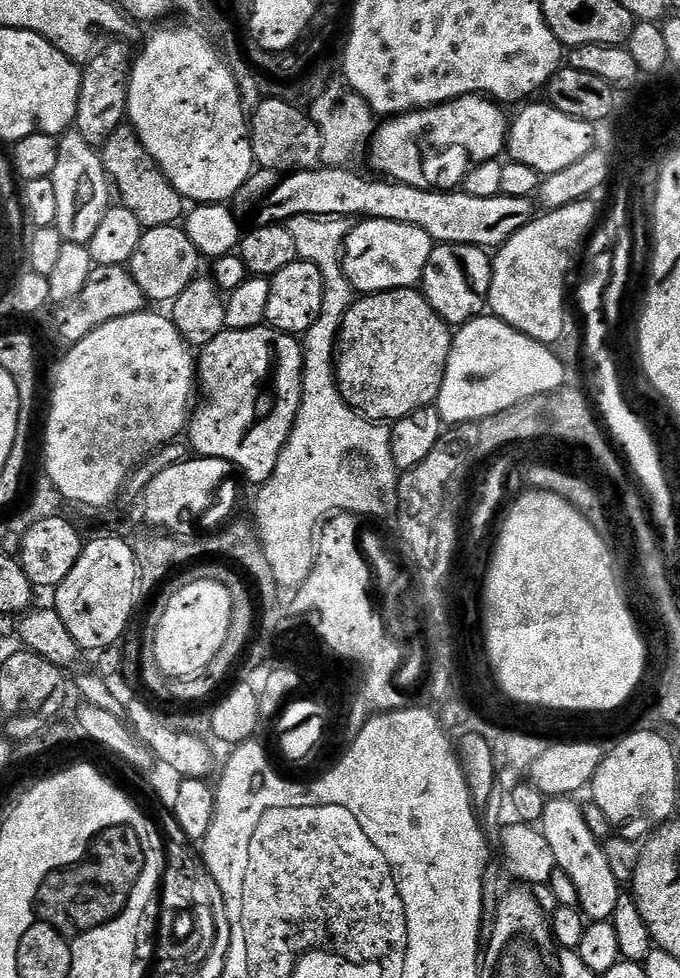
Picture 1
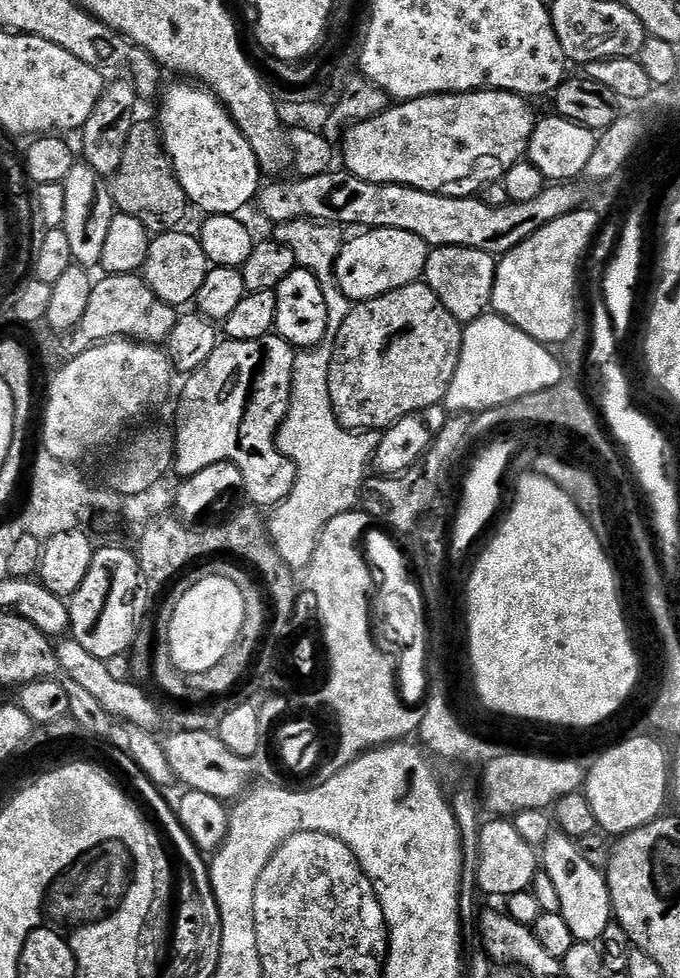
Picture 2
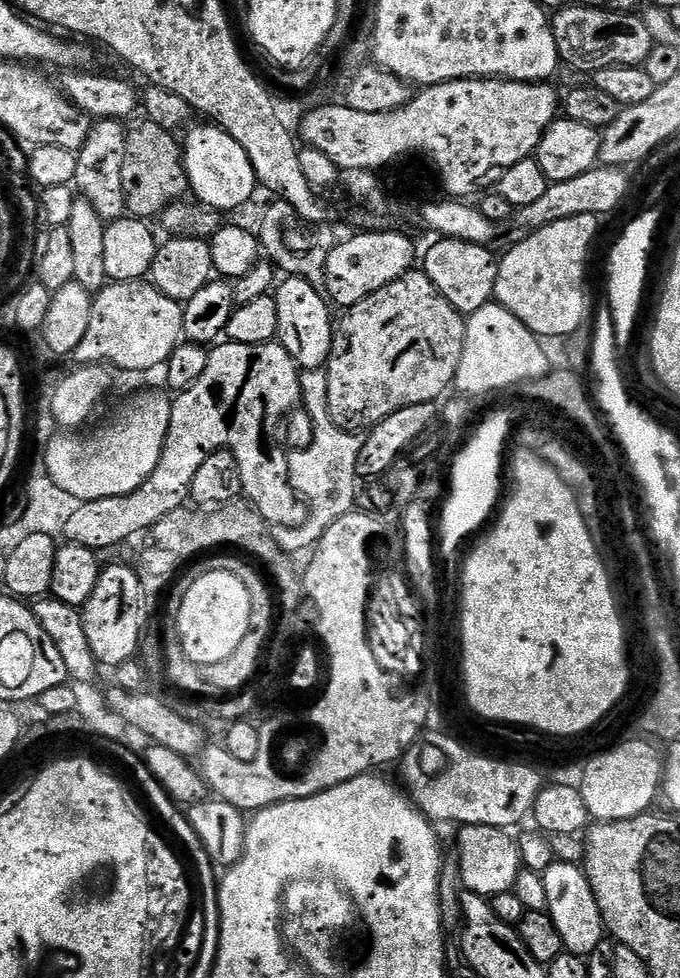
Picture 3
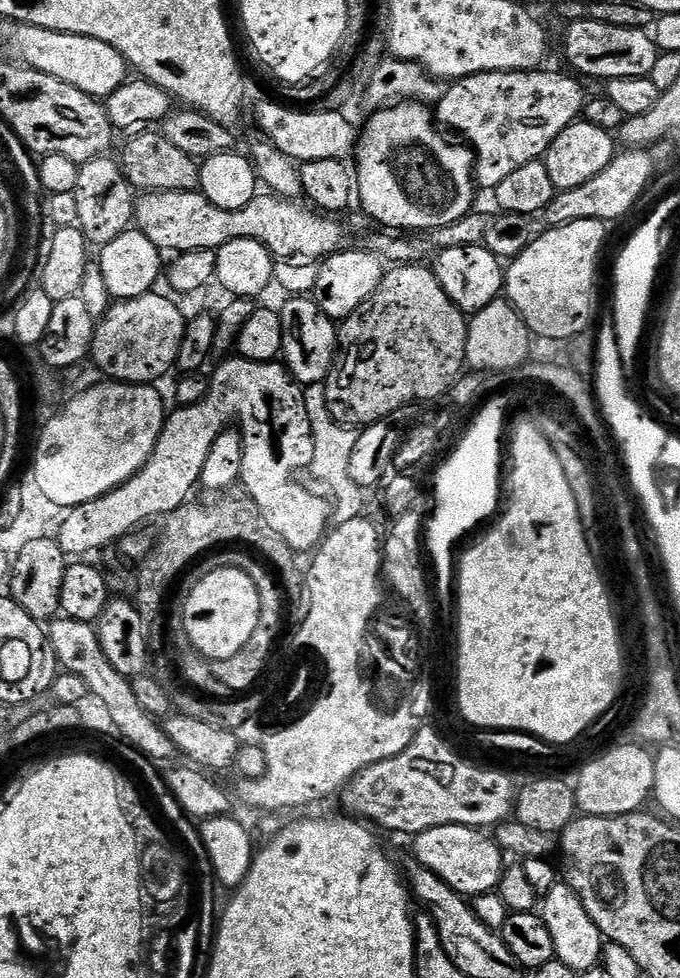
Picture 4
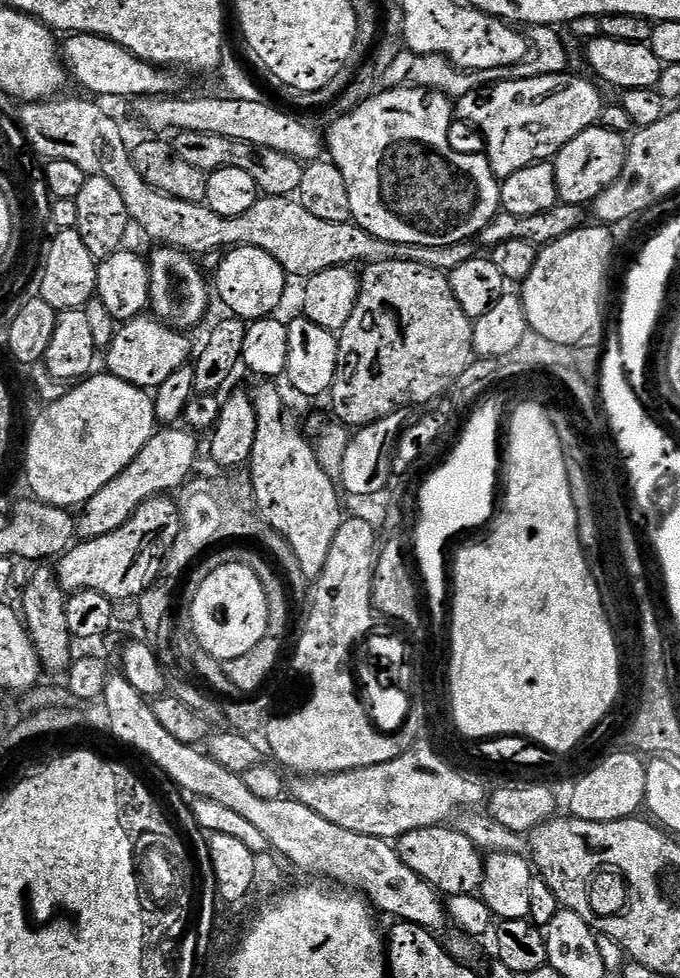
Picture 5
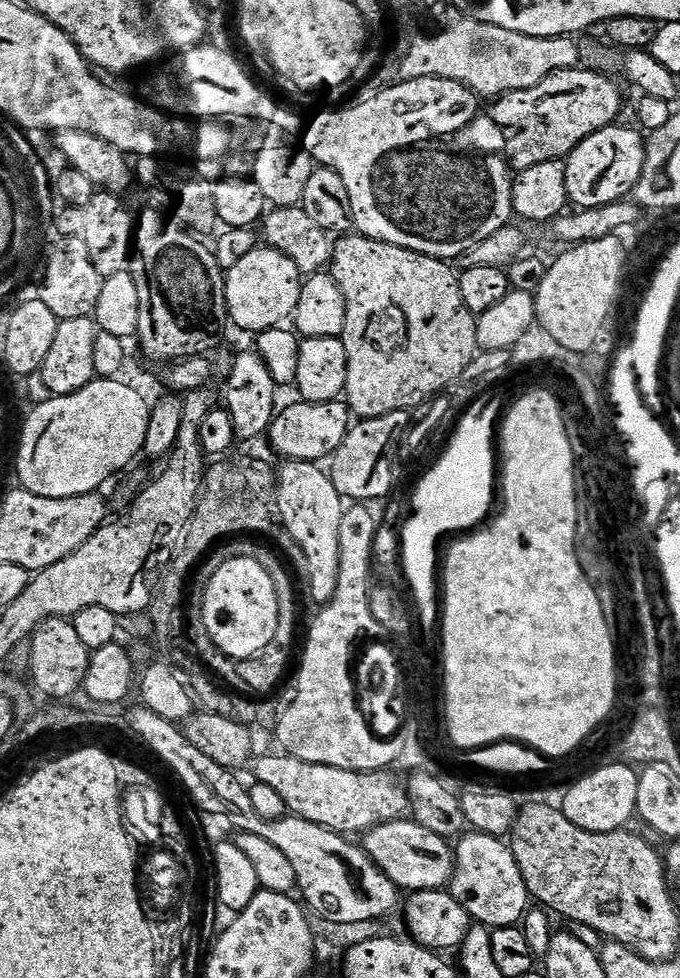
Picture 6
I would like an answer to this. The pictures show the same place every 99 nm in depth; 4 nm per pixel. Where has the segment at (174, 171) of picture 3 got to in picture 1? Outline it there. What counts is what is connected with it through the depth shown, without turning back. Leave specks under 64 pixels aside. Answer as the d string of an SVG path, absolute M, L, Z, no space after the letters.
M121 126L118 130L114 130L114 134L102 145L102 155L111 187L115 195L116 192L120 195L119 203L134 213L134 218L138 218L144 229L176 224L185 215L184 197L178 194L178 190L174 190L174 186L168 181L164 171L156 165L146 146L142 146L142 142L136 136L135 128Z

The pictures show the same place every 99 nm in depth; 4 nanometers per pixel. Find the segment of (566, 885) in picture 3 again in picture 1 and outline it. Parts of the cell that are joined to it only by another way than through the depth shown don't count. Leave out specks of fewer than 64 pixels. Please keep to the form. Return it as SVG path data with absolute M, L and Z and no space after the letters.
M567 796L549 799L544 806L542 831L546 842L550 842L550 850L554 850L557 869L564 872L578 890L580 911L589 921L611 920L622 894L622 884L614 878L603 843L586 824L584 809L579 803L576 805L576 802Z

